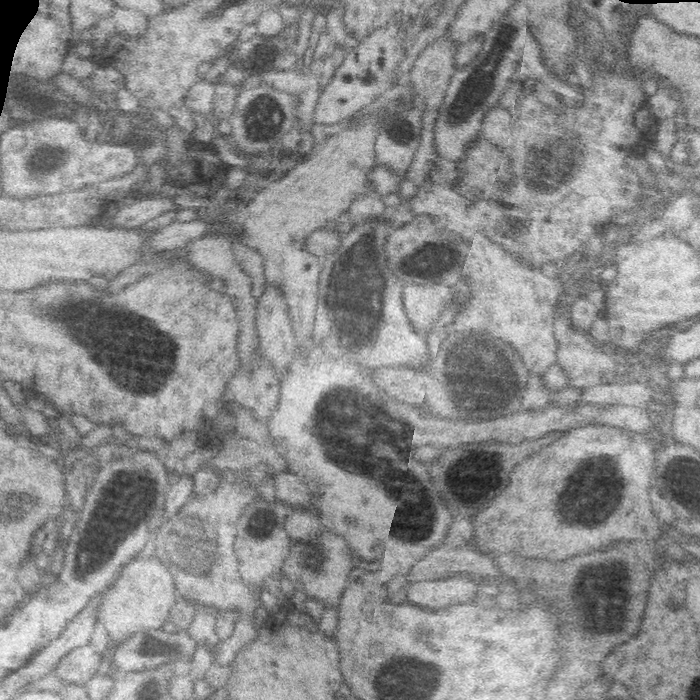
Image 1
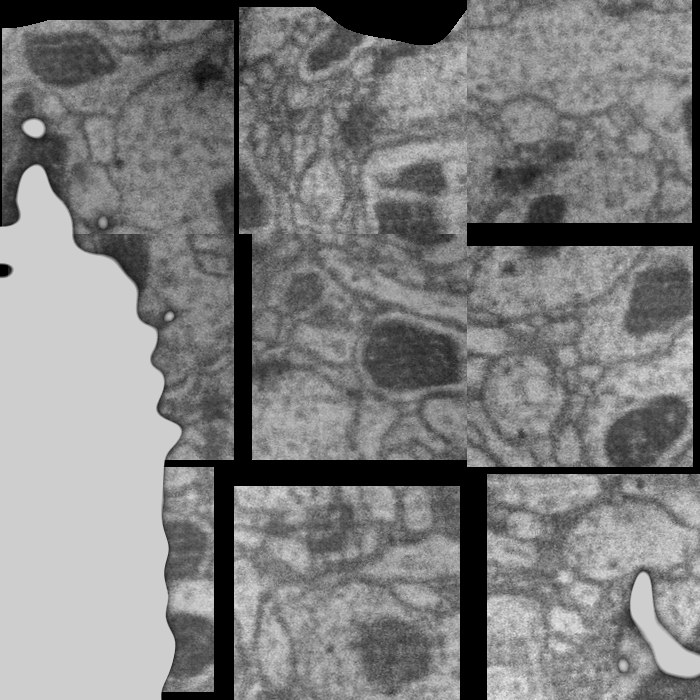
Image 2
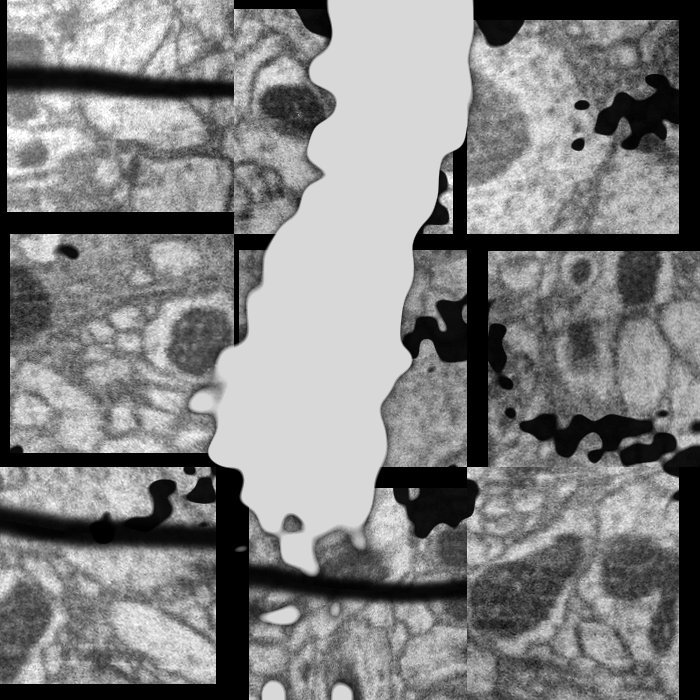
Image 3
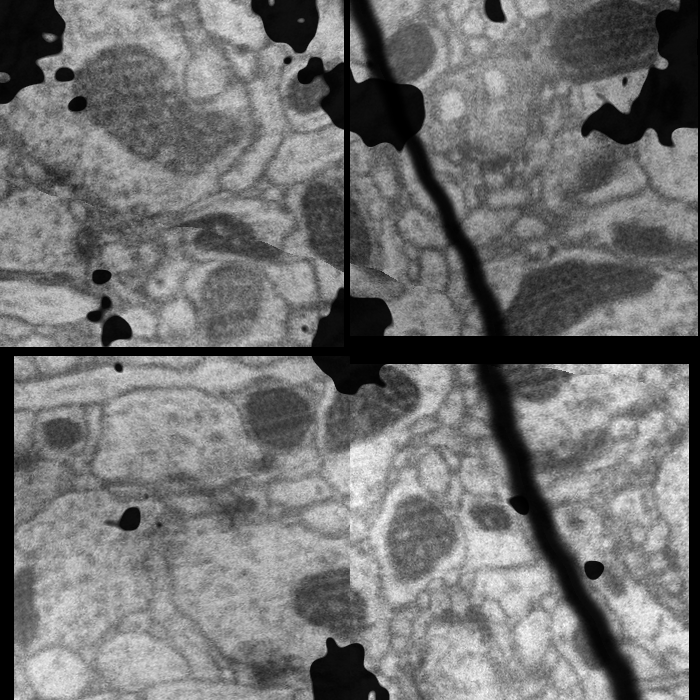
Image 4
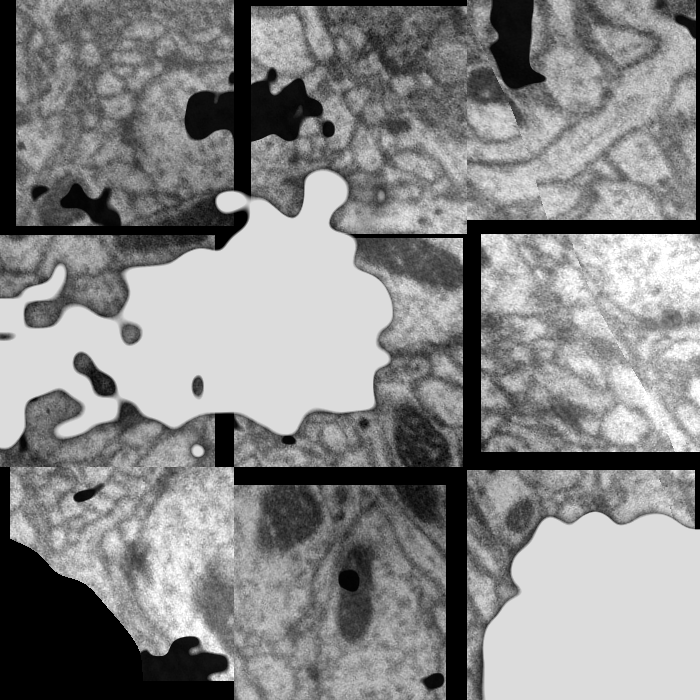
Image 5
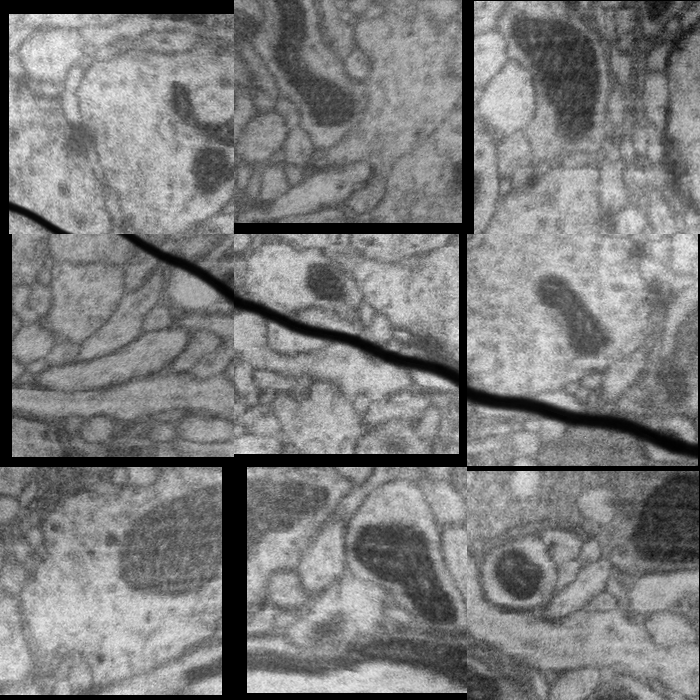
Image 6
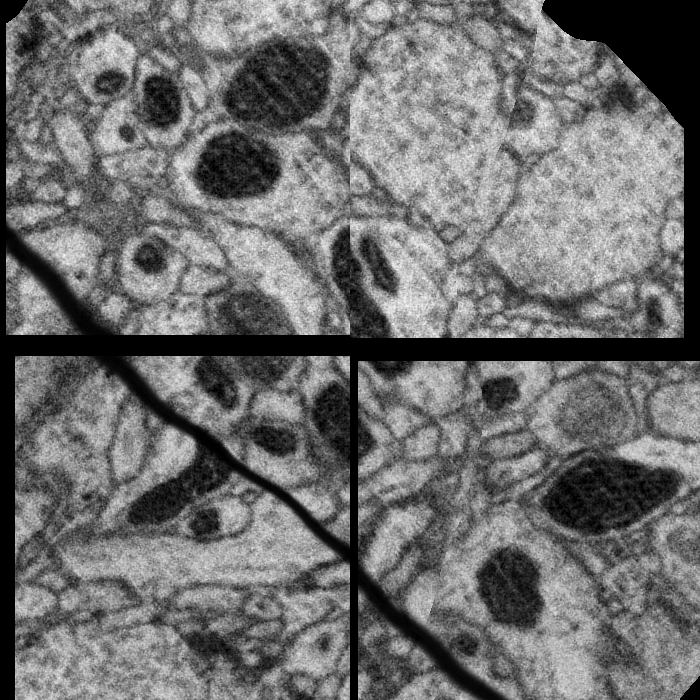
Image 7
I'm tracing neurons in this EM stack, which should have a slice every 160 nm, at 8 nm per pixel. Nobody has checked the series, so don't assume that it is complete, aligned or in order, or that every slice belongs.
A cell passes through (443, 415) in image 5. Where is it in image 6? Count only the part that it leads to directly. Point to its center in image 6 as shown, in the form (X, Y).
(150, 354)

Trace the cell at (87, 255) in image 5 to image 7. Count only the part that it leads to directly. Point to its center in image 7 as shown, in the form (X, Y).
(689, 410)

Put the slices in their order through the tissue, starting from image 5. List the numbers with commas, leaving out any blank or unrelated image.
5, 2, 6, 3, 4, 1, 7

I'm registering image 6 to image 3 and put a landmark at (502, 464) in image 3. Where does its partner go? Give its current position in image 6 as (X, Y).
(643, 162)

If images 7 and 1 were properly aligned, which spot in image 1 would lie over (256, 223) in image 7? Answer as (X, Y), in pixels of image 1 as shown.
(526, 475)

